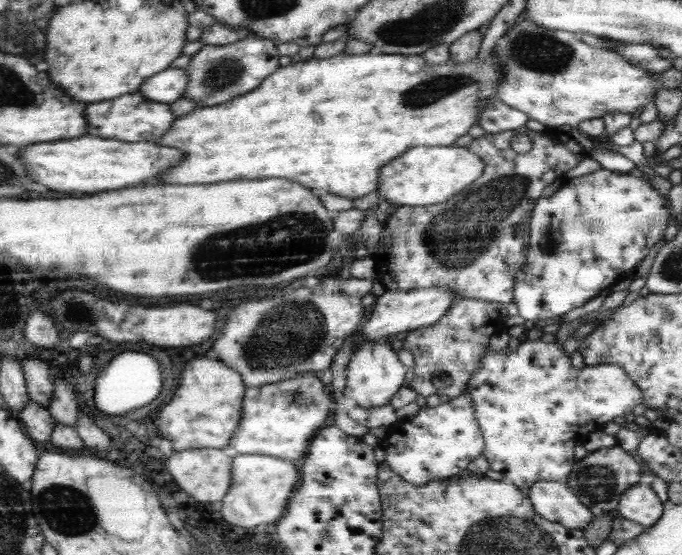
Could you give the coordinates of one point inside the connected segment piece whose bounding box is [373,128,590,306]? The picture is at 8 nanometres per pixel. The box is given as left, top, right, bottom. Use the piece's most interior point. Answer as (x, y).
(476, 243)

